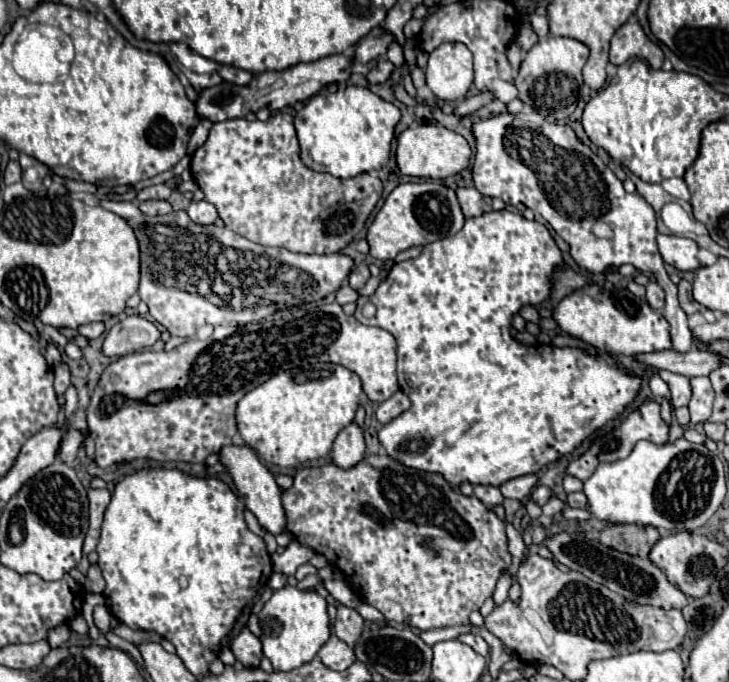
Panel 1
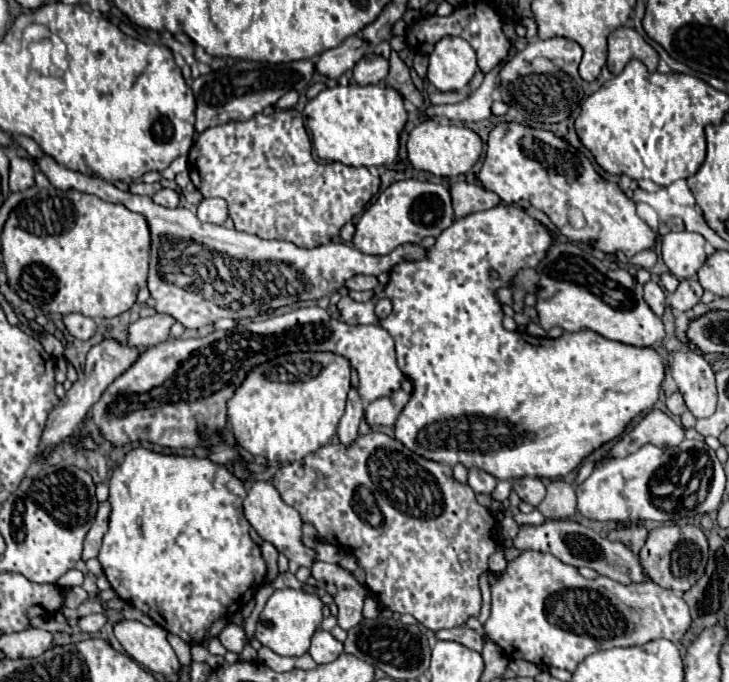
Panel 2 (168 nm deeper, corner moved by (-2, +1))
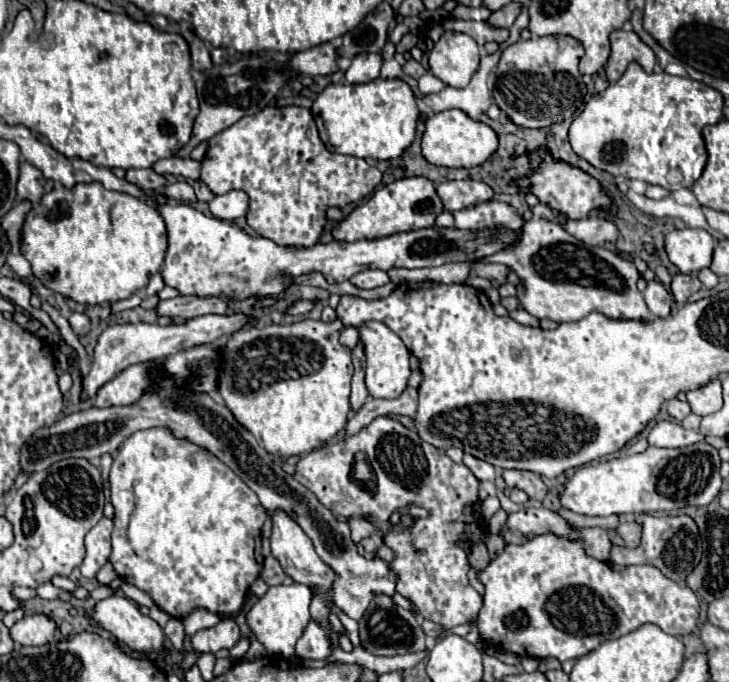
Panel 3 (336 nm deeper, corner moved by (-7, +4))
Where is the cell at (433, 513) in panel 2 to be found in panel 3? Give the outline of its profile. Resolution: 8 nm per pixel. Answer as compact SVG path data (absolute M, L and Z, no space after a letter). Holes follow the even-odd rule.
M379 417L373 423L369 423L365 429L361 429L357 435L351 437L339 437L337 441L329 441L323 447L303 455L297 461L295 475L301 485L305 485L315 497L333 513L339 513L343 517L355 517L361 515L369 523L373 523L377 529L383 531L383 545L393 549L395 559L389 563L389 569L397 575L395 577L395 591L407 597L419 613L435 623L441 623L447 629L453 629L461 623L475 621L481 607L483 597L471 587L469 583L469 555L459 543L477 545L483 541L483 535L487 533L487 523L483 523L481 515L481 503L479 503L479 481L465 465L455 465L443 449L435 449L429 443L423 443L419 439L417 431L405 429L399 421L391 417ZM365 453L367 461L375 475L375 491L367 491L353 475L353 463L355 455ZM411 505L423 507L429 511L429 517L413 517L413 525L403 529L401 521L391 523L391 515L395 511L403 511Z

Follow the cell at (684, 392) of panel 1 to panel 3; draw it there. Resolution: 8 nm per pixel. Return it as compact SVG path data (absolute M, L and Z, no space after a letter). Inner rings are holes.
M669 399L669 401L667 401L667 411L669 411L669 415L671 415L673 419L681 421L683 417L687 417L687 415L691 413L691 407L689 407L689 403L687 403L687 401Z

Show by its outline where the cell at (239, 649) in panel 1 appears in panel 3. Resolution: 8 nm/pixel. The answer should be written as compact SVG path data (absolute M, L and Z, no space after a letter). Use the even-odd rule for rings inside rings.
M221 619L215 627L199 631L191 637L191 645L201 653L217 653L219 649L231 649L239 643L241 633L233 619Z

